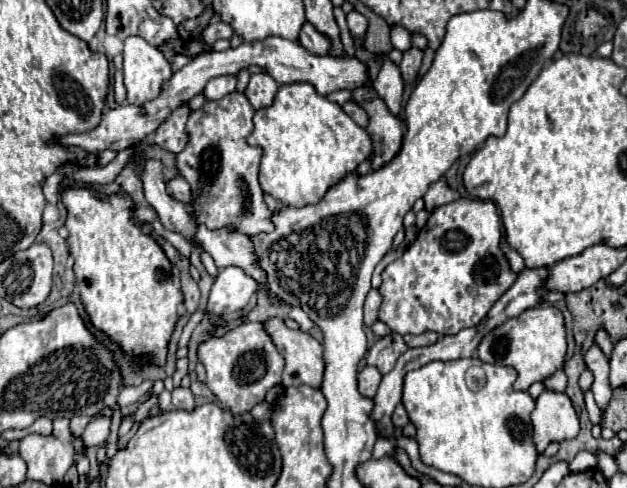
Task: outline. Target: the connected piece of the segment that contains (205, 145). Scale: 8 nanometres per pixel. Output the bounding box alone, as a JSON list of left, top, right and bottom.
[176,92,274,236]

